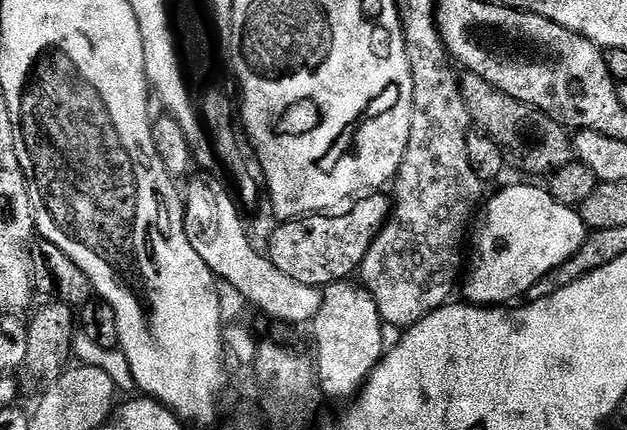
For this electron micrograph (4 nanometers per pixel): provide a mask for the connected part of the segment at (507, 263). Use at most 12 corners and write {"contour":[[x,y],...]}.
{"contour":[[547,188],[483,202],[463,300],[504,307],[590,232]]}

